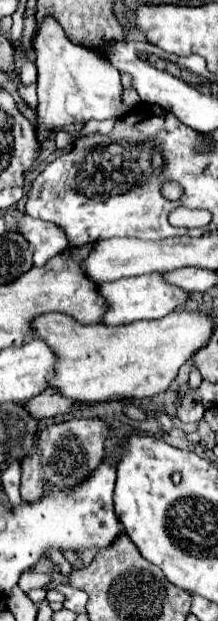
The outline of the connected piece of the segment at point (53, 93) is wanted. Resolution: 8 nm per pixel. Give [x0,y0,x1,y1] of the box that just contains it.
[34,17,132,139]

